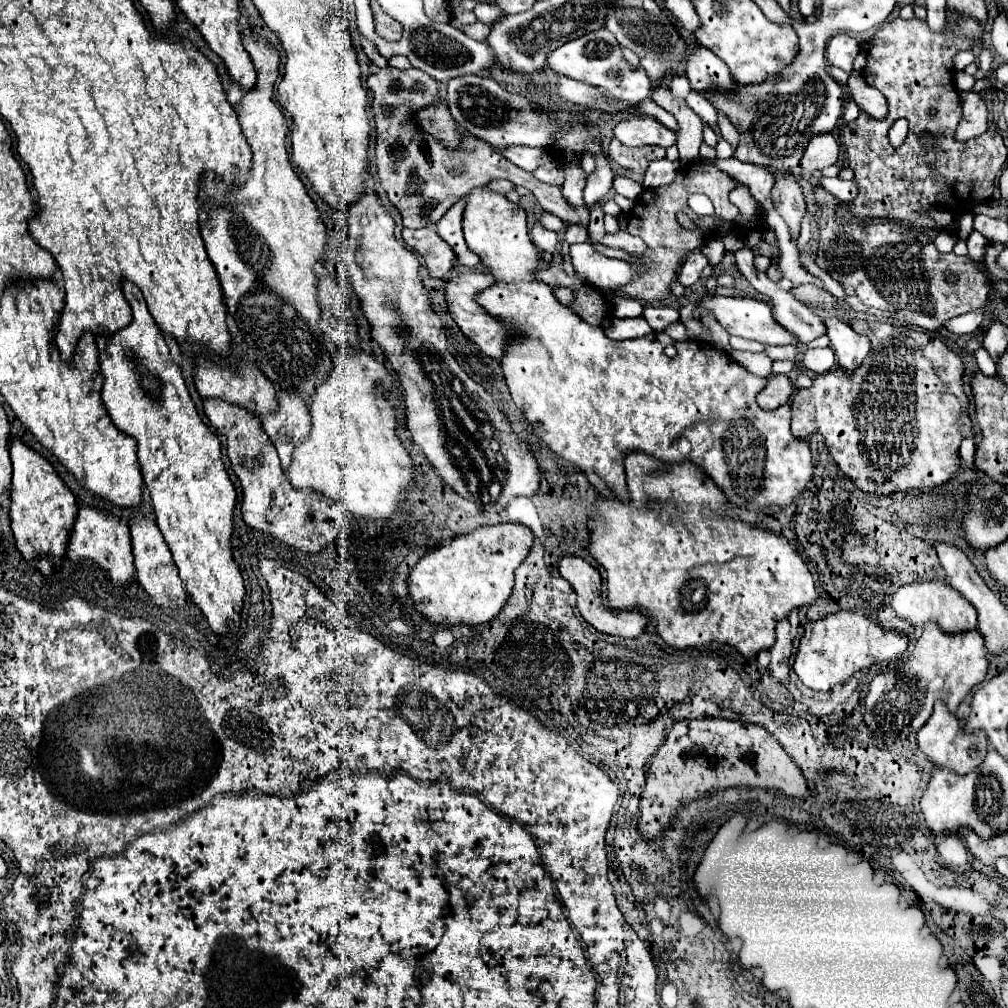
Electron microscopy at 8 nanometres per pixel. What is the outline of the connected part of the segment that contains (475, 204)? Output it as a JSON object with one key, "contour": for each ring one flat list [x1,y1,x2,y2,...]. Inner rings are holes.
{"contour":[[487,186,475,188,465,200,465,242,481,256,483,264,497,280,495,286,477,294,475,300,493,316,515,322,523,328,501,358,501,368,511,398,531,422,533,434,557,456,575,466,579,472,595,472,605,488,621,502,631,500,623,470,623,460,629,452,645,452,669,464,695,464,719,486,719,490,725,492,727,502,741,510,785,508,793,504,803,490,807,490,815,472,811,446,807,440,799,440,791,434,791,406,779,406,769,412,759,408,755,396,765,386,765,378,747,372,731,360,731,356,713,350,701,340,675,342,665,332,651,332,631,340,611,340,601,328,589,326,567,306,559,304,553,290,533,278,539,250,529,238,523,206,509,202,507,196,493,192],[667,344,677,346,675,358,665,356,663,350],[681,438,691,442,691,452,687,456,677,448]]}

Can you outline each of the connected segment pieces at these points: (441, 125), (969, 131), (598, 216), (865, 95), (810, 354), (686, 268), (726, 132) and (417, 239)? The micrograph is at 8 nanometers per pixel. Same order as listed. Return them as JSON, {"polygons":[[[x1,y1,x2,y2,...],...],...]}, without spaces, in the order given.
{"polygons":[[[439,100,433,106,421,110,417,118,419,118,419,126,427,134,431,134,433,138,441,140,447,148,457,148,459,146,459,138,457,138,459,126,451,118,445,100]],[[959,90,963,100,963,120,957,126,955,140,965,142,967,138,981,136,987,130,987,104,981,94,973,90]],[[599,204,591,208,591,220,589,220,587,230,589,230,589,238,593,244,599,244,599,240,603,240,603,236,607,234,603,228,603,210]],[[851,72,849,76,849,82,847,82,847,88,849,88,849,94,851,98,859,104,861,110,865,110,869,116,873,116,875,120,883,119,888,112,887,100,885,96,871,88,863,76,859,72]],[[817,348,817,350,803,350,801,360,799,360,803,370,811,370,815,374,825,374,833,368,835,364,835,354,831,348]],[[699,250,699,252,691,252,689,256,687,256,687,260,685,260,685,264,683,264,683,268,681,268,681,272,679,272,679,282,683,284,683,286,693,286,699,278,701,278,701,272,703,272,703,268,707,266,707,256]],[[719,114,719,120,717,120,717,124,719,124,719,130,721,130,721,134,723,134,723,138,733,146,733,150,739,146,739,132,735,130,735,126,727,120,727,116,723,116,723,114]],[[403,228,401,232,405,244,425,262,429,276,433,278,445,278,453,266,457,264,457,256,451,250,451,246,435,232,435,228,419,228,419,230,409,230]]]}

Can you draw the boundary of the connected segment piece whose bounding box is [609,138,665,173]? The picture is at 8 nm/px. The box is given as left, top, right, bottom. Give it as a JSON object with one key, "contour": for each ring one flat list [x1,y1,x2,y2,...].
{"contour":[[617,138,609,142,609,158,615,160,619,166,637,173,645,173,647,164,651,160,665,158,665,148,661,146,639,146,639,148,627,148]]}

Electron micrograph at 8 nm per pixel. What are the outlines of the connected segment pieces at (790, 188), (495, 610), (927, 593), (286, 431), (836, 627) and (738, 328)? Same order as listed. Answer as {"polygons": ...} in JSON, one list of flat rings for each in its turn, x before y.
{"polygons":[[[786,175,777,180,770,192,773,208,787,222,791,236,800,234,801,218,806,211,805,197,799,182,792,175]],[[523,524,479,526,469,534,451,538,411,568,407,588,415,610,429,624,443,626,477,626,493,620,505,606,513,588,513,572,531,544,533,532]],[[941,580,901,586,891,598,891,608,897,612,899,618,907,620,911,626,925,626,927,620,935,620,939,628,947,634,959,634,977,628,975,608,967,600,963,600,963,596,959,596,957,590,953,590,949,584]],[[281,392,279,394,279,410,263,418,263,430,279,452,281,468,287,474,287,466,291,466,291,456,295,452,295,444,307,438,311,430,307,404,299,394]],[[837,612,823,620,805,624,793,670,807,688,829,692,837,684,845,684,857,670,871,668,873,664,897,662,905,650,907,636,901,630,883,630,861,612]],[[713,296,713,298,703,298,699,304,699,312,701,316,711,312,721,326,735,336,741,338,749,338,749,340,757,340,761,344,771,344,771,346,785,346,785,344,797,344,799,340,795,340,795,336,791,336,791,332,787,332,787,328,779,326,779,322,775,322,773,318,773,308,761,300,751,300,751,298,729,298,729,296]]]}

